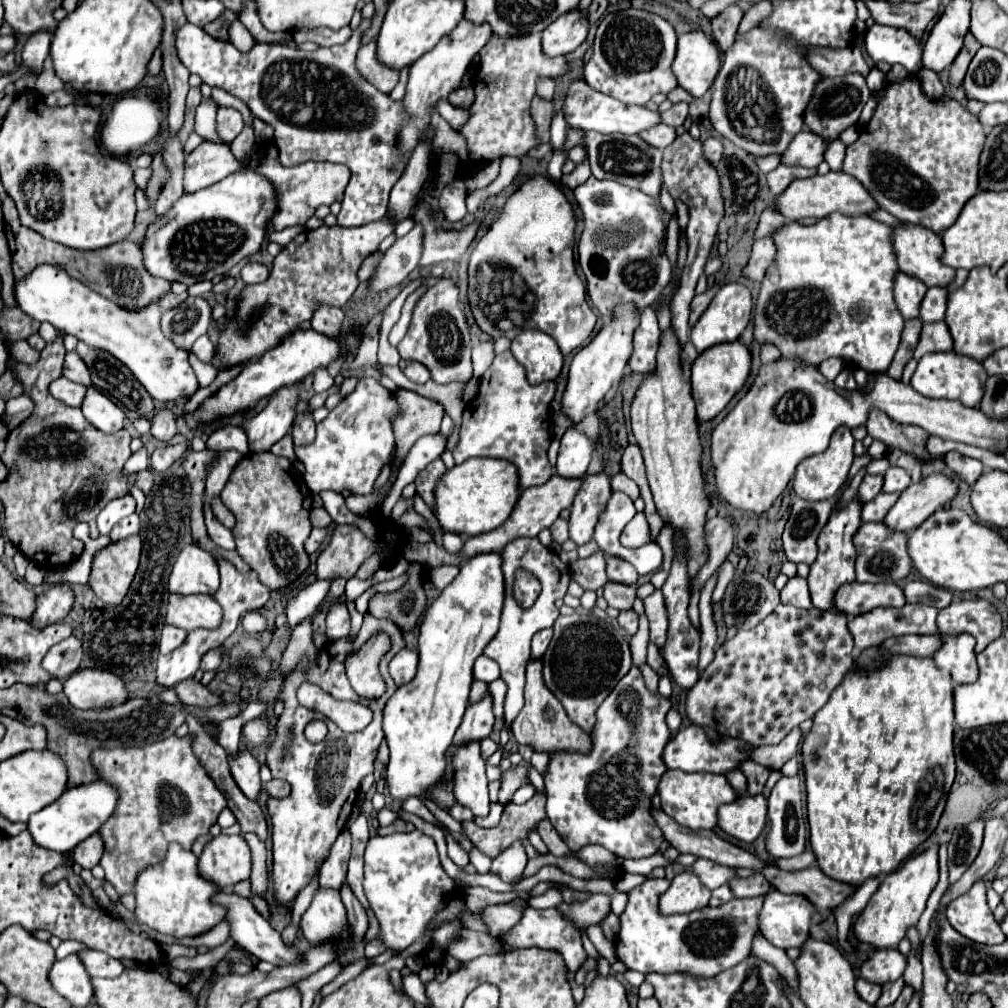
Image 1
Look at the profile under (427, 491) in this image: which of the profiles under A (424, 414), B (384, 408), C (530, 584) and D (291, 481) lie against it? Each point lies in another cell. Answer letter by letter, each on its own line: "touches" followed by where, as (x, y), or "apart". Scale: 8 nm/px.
A: apart
B: apart
C: apart
D: apart

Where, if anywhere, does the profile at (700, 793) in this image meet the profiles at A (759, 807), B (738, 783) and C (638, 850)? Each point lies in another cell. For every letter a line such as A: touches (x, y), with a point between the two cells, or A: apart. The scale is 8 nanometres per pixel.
A: touches (723, 805)
B: touches (730, 784)
C: touches (659, 781)

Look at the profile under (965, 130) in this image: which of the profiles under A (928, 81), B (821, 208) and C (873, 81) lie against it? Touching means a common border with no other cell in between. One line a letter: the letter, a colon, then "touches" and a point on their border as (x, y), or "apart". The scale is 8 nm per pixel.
A: touches (924, 91)
B: touches (862, 185)
C: touches (881, 88)

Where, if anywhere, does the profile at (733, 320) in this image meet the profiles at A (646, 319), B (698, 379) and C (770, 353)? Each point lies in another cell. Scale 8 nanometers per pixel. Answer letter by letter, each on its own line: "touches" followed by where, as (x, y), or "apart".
A: apart
B: touches (719, 344)
C: apart

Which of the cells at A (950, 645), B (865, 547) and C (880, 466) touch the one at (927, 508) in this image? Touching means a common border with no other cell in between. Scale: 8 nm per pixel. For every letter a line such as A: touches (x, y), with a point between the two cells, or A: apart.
A: apart
B: touches (892, 529)
C: apart

